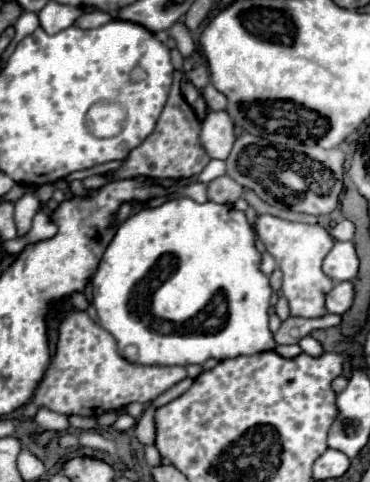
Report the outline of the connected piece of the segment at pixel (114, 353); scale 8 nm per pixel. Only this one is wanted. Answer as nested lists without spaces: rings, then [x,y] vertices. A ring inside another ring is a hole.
[[[62,311],[56,319],[56,355],[32,401],[23,407],[23,415],[26,418],[32,419],[40,407],[66,417],[100,417],[106,411],[118,411],[130,403],[146,405],[186,377],[186,367],[146,367],[126,361],[118,353],[114,339],[100,325],[96,325],[86,311]]]

